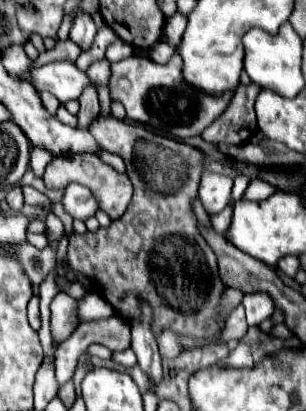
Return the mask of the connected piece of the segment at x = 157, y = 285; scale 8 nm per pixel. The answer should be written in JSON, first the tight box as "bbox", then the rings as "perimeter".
{"bbox":[69,114,225,338],"perimeter":[[[99,114],[91,122],[89,132],[103,150],[113,152],[125,160],[127,174],[133,182],[135,192],[123,218],[113,220],[109,228],[99,228],[97,232],[85,234],[73,232],[69,236],[69,264],[73,266],[73,270],[89,274],[103,298],[127,322],[137,320],[137,296],[143,296],[153,306],[153,332],[159,332],[161,328],[171,328],[173,332],[195,338],[217,336],[219,330],[225,326],[225,322],[217,316],[225,284],[219,278],[217,258],[213,250],[209,250],[209,244],[201,238],[197,230],[197,218],[191,210],[191,202],[197,198],[197,186],[203,172],[205,156],[197,148],[159,136],[143,128],[141,124],[117,120],[113,114]]]}

